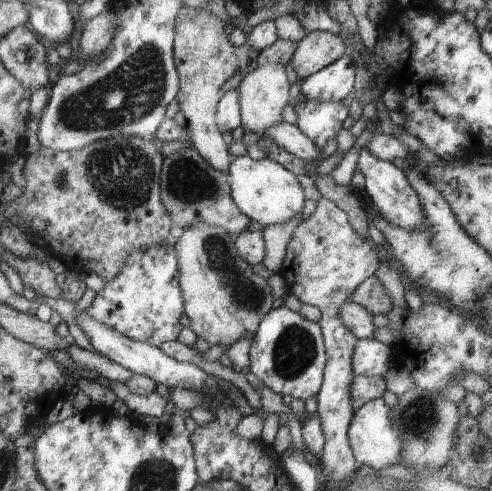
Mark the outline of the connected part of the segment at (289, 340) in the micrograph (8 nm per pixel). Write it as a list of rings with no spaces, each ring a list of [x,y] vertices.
[[[277,304],[259,322],[249,348],[250,371],[280,396],[295,396],[305,401],[318,394],[323,382],[327,356],[320,325],[299,312]]]

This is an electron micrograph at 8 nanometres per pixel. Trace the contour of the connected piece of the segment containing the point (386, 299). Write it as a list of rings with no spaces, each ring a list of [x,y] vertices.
[[[372,275],[366,278],[354,292],[350,298],[352,302],[360,304],[364,310],[368,310],[373,315],[386,315],[392,310],[392,298],[388,296],[388,292],[384,290],[384,286],[376,277]]]

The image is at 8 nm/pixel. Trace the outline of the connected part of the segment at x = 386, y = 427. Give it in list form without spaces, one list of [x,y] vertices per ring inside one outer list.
[[[383,398],[370,400],[354,411],[354,416],[350,420],[350,428],[348,428],[348,440],[359,466],[367,464],[377,471],[402,462],[404,438],[398,434],[398,428],[392,426],[390,407],[386,405]]]

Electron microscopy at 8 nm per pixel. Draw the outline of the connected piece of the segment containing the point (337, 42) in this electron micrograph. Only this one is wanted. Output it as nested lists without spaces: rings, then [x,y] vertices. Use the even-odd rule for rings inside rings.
[[[329,31],[308,32],[297,42],[291,58],[292,67],[297,78],[304,80],[348,53],[348,46],[340,35]]]

